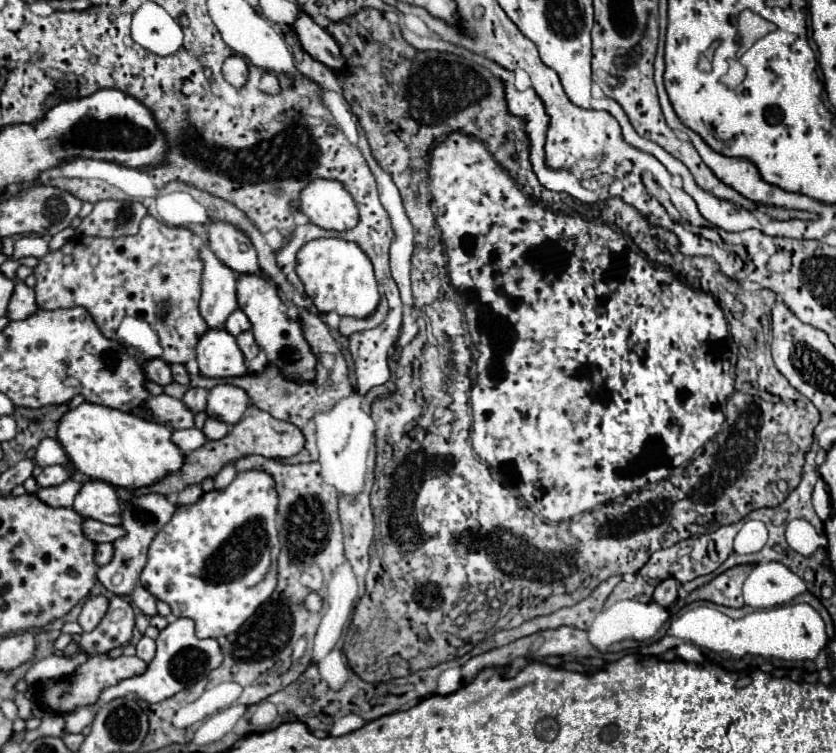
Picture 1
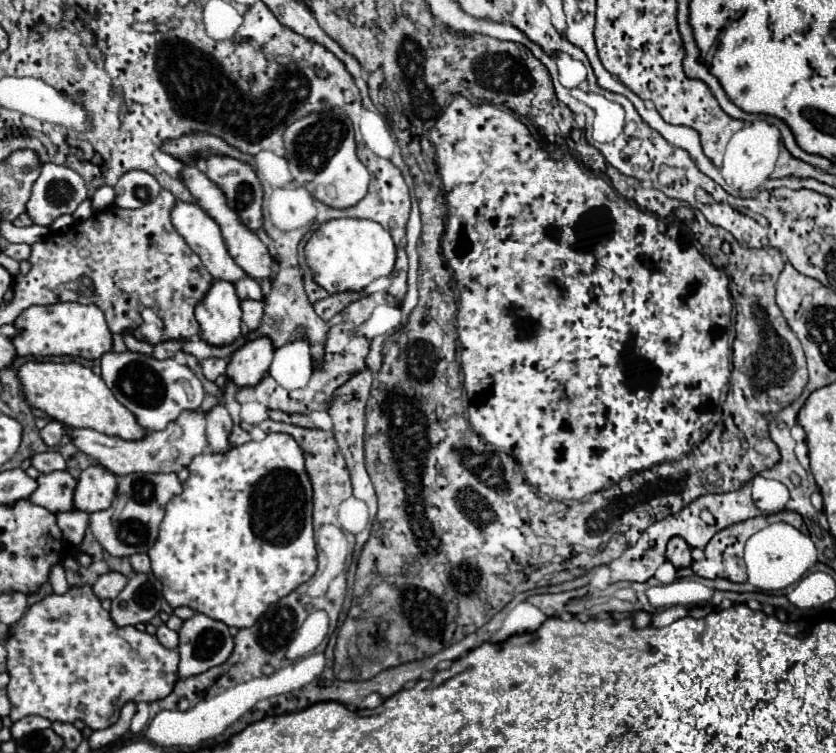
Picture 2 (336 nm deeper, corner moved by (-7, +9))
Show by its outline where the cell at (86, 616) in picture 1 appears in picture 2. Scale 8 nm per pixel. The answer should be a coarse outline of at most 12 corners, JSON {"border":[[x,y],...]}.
{"border":[[118,572],[102,574],[92,592],[100,600],[114,600],[126,586]]}

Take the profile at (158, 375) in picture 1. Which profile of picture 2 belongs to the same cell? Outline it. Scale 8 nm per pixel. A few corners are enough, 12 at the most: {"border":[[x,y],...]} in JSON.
{"border":[[130,352],[102,356],[102,378],[146,430],[164,430],[206,392],[190,368]]}

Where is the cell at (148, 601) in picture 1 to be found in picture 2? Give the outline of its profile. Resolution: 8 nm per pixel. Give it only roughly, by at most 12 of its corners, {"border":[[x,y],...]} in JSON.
{"border":[[134,554],[130,558],[134,572],[150,574],[148,554]]}

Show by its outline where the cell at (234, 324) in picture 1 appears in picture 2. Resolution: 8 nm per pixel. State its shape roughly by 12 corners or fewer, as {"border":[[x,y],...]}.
{"border":[[250,276],[236,282],[240,300],[262,300],[260,284]]}

